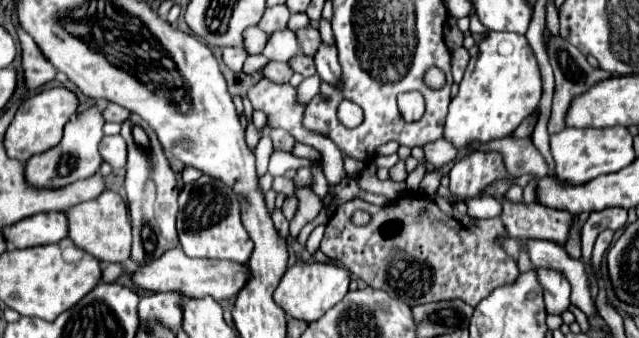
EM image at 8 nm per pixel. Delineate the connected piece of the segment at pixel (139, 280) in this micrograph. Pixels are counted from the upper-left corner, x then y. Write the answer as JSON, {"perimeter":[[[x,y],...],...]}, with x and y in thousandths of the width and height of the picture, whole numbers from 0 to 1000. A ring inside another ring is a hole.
{"perimeter":[[[283,734],[261,740],[249,769],[227,787],[214,787],[208,799],[208,834],[224,858],[239,858],[239,864],[261,864],[261,858],[280,864],[283,858],[293,876],[302,876],[302,882],[330,876],[340,893],[368,882],[390,828],[393,828],[393,805],[387,781],[371,781],[358,769],[296,763]]]}

